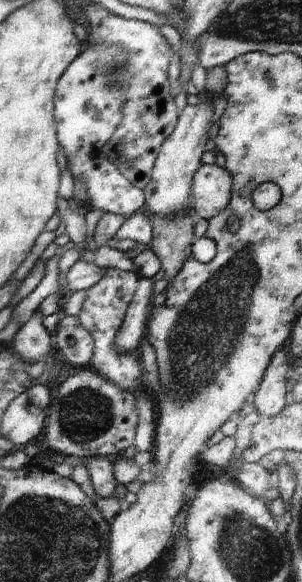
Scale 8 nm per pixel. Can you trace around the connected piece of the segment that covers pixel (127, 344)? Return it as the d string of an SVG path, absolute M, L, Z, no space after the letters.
M142 277L138 282L134 300L126 313L125 324L122 325L117 336L118 350L124 354L134 352L134 349L139 348L140 340L145 338L146 322L154 296L152 286L152 280L146 277Z

